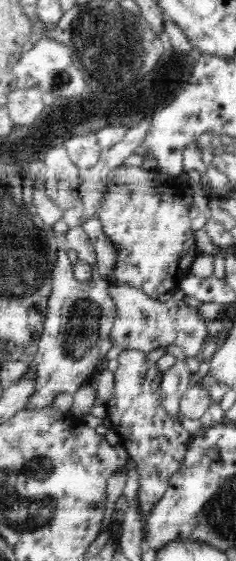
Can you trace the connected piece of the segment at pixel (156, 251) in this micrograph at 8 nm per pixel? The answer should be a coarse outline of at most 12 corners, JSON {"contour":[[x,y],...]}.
{"contour":[[109,186],[108,281],[157,299],[199,255],[179,196]]}

